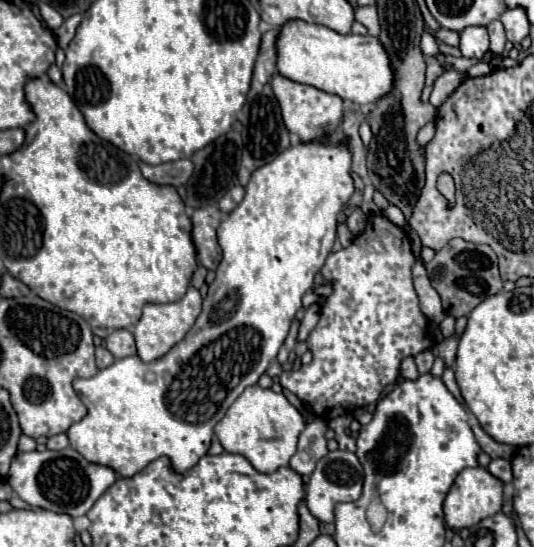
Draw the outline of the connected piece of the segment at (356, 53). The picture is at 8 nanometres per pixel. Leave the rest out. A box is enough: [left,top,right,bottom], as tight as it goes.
[276,21,394,105]

